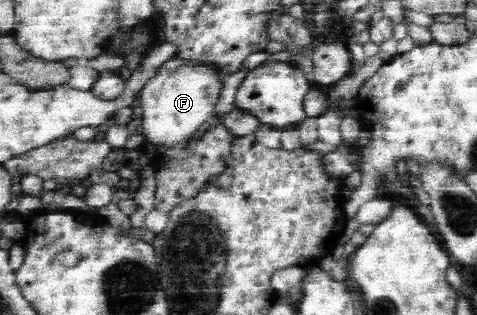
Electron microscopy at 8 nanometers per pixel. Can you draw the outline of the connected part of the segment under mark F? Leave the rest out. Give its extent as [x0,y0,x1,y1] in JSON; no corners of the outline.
[139,59,225,149]

